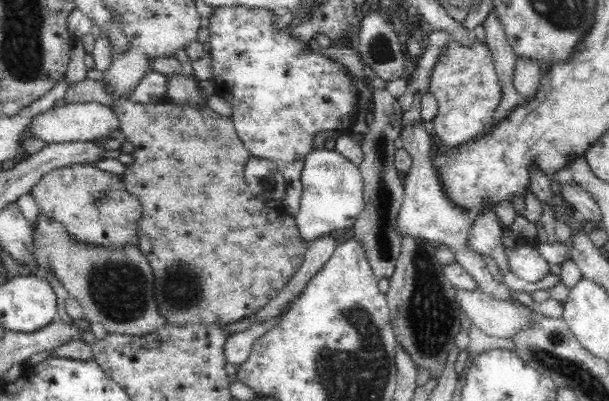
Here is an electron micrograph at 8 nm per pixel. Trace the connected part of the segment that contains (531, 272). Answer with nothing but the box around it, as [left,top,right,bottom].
[507,240,549,282]

